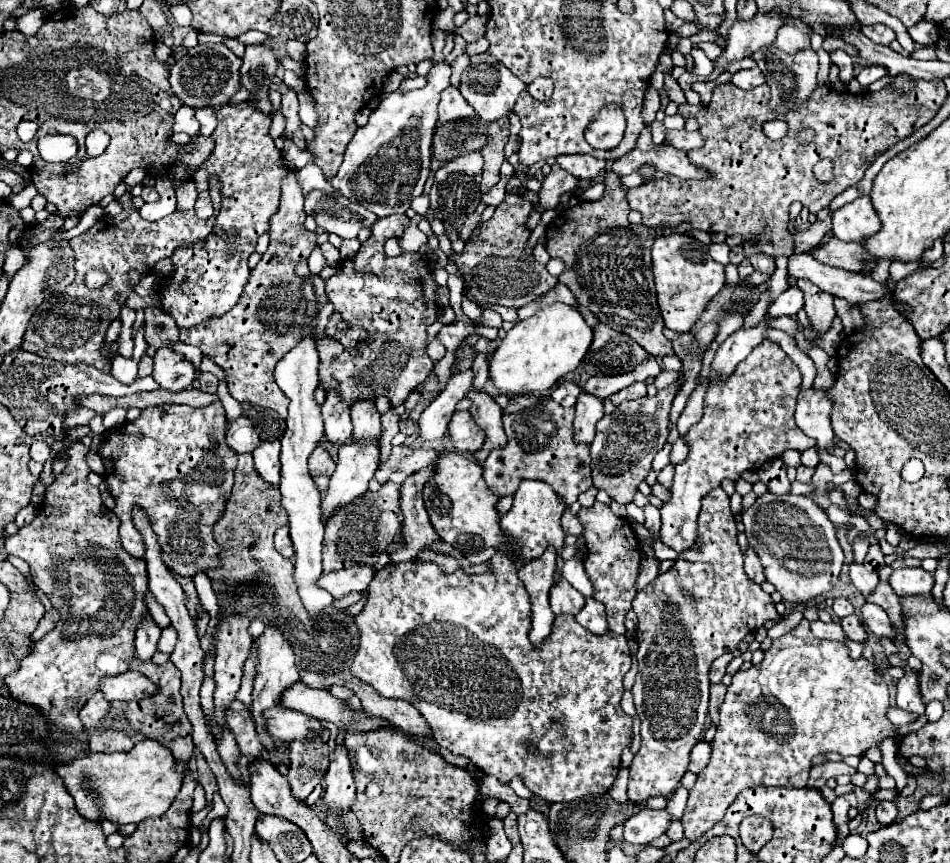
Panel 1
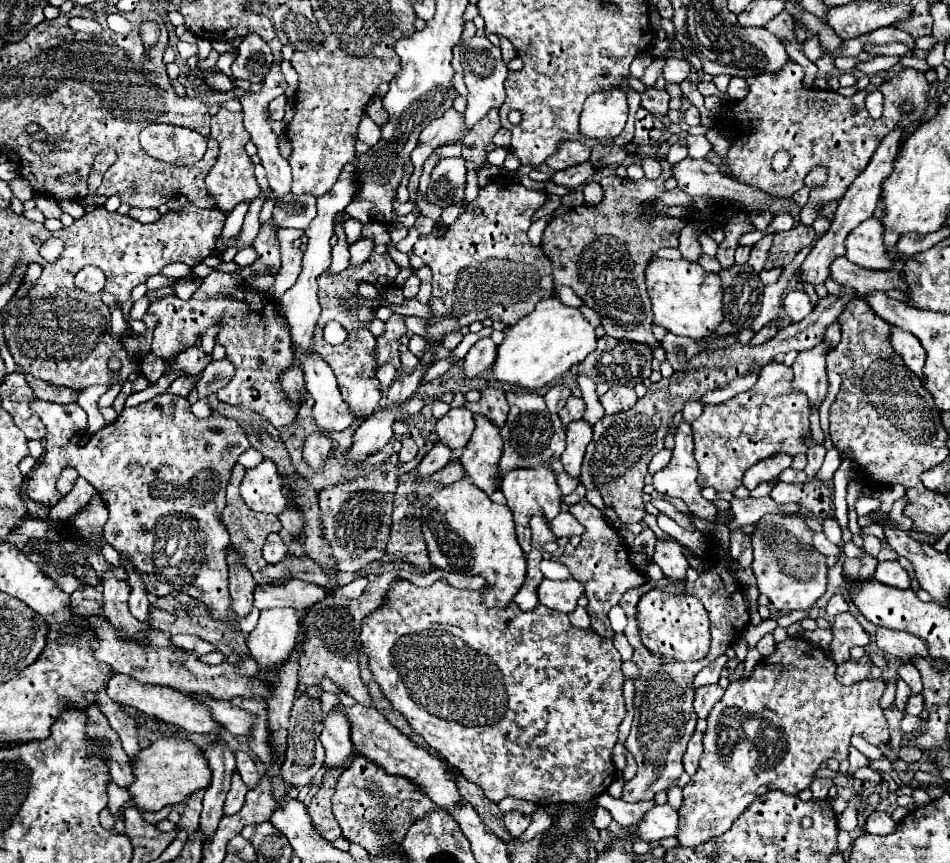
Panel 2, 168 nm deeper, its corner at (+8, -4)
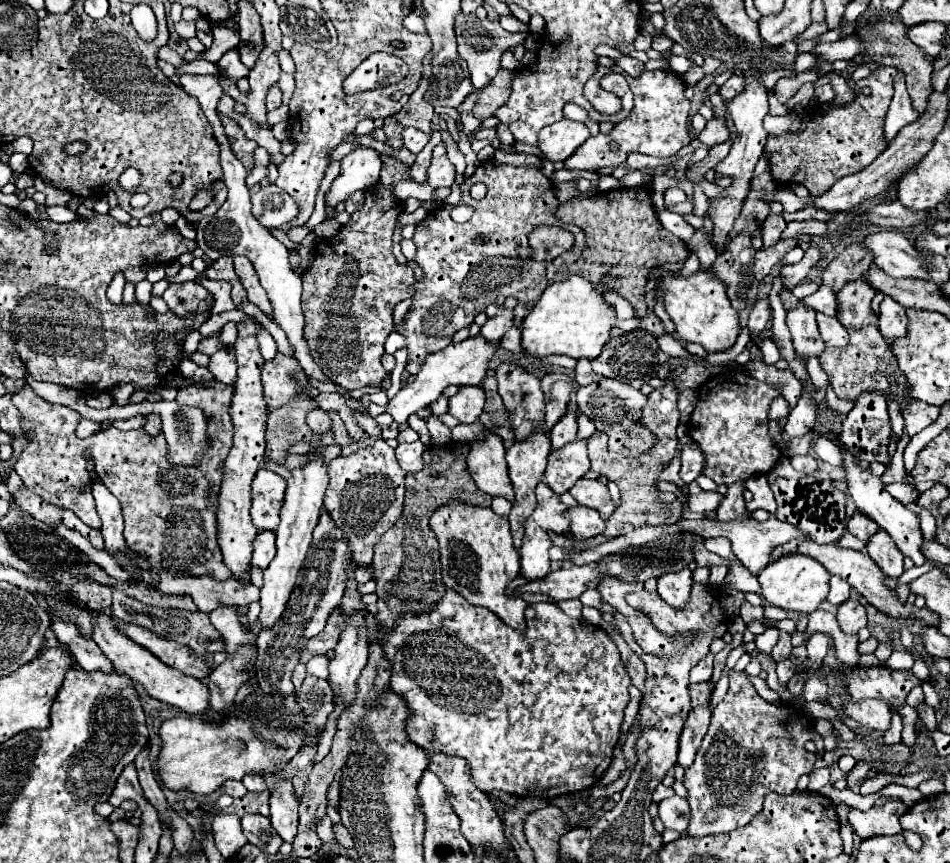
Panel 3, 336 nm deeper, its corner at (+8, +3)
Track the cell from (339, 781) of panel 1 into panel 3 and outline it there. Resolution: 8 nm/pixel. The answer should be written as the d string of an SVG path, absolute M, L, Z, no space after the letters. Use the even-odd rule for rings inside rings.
M362 611L346 617L346 629L340 633L334 653L328 683L340 693L344 705L348 707L356 695L356 679L368 659L368 629Z

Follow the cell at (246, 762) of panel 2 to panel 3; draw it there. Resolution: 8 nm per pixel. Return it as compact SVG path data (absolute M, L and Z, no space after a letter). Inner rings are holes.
M246 775L246 777L242 779L242 783L244 783L244 787L246 787L248 791L252 791L252 793L262 793L262 791L268 789L266 781L264 781L260 775Z

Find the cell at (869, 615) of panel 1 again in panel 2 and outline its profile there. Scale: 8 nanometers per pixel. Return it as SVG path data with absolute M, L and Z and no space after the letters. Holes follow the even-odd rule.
M880 626L880 628L876 628L874 640L876 640L876 646L882 652L892 654L896 658L910 660L912 656L928 656L926 644L920 638L916 638L914 634L896 632L896 630L890 630L890 628Z

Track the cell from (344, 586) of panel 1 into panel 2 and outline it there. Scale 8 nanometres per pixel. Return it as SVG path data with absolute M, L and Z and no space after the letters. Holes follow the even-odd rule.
M292 578L288 582L276 584L276 586L270 586L270 584L256 586L254 606L258 610L290 606L290 608L298 610L298 614L302 614L302 610L306 610L308 606L324 600L324 596L328 596L324 586Z

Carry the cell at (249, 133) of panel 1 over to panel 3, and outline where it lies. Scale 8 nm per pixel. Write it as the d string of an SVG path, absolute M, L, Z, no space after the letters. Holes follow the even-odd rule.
M220 115L220 117L222 117L222 123L224 123L224 129L226 129L226 135L228 135L228 139L230 139L230 145L232 145L234 155L236 155L240 161L246 161L246 167L252 169L252 165L254 165L252 153L254 153L254 149L258 147L258 143L252 141L252 139L248 139L248 137L244 135L244 131L240 129L240 125L238 125L234 119L230 119L230 117L226 117L226 115Z

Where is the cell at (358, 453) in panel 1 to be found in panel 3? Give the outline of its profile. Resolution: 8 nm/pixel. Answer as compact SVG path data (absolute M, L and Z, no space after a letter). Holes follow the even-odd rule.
M480 335L476 337L468 337L462 343L452 343L448 347L444 347L444 351L438 353L430 353L420 369L420 373L416 375L412 385L406 385L398 391L398 395L394 399L388 401L386 411L394 417L396 423L406 423L408 415L428 407L432 401L436 401L442 391L448 385L480 385L482 379L486 377L488 371L488 363L492 359L492 355L496 353L496 349L500 347L500 343L486 343L480 339Z

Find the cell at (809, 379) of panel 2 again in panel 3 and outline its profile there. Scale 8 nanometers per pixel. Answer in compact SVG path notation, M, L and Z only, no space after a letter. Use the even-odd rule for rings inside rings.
M798 301L798 305L786 313L786 325L792 333L792 343L798 355L818 357L824 351L824 343L814 317L816 311L812 307L806 307L802 301Z

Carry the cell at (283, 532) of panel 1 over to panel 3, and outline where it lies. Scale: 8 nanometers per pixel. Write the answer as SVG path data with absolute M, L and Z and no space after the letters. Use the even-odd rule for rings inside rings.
M260 531L258 537L254 539L254 553L252 553L252 567L256 569L266 569L268 563L276 555L276 545L274 545L274 533L272 531Z

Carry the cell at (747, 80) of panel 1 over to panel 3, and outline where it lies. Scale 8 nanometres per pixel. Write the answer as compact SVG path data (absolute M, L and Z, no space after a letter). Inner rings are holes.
M732 75L724 85L720 85L720 95L722 95L722 99L732 99L732 97L736 97L742 89L744 89L744 77Z

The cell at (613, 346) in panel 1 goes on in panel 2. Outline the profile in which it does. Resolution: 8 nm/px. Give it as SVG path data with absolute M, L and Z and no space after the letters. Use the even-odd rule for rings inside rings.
M610 336L598 338L598 346L578 364L578 374L588 376L596 384L606 382L608 386L634 386L652 374L652 350L638 342L622 342Z

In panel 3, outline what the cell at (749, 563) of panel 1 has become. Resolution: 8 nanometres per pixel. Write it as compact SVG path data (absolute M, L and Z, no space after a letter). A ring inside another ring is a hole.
M744 481L732 483L728 487L728 493L724 495L724 499L720 501L718 509L716 509L716 517L720 521L732 521L732 519L746 519L744 511L746 511L746 501L742 499L744 493Z

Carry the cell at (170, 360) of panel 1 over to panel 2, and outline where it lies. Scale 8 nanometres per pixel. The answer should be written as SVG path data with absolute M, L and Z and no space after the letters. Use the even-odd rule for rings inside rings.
M190 348L190 350L174 356L168 362L166 372L182 372L182 376L196 376L210 364L210 360L212 358L208 354L204 354L202 348Z

